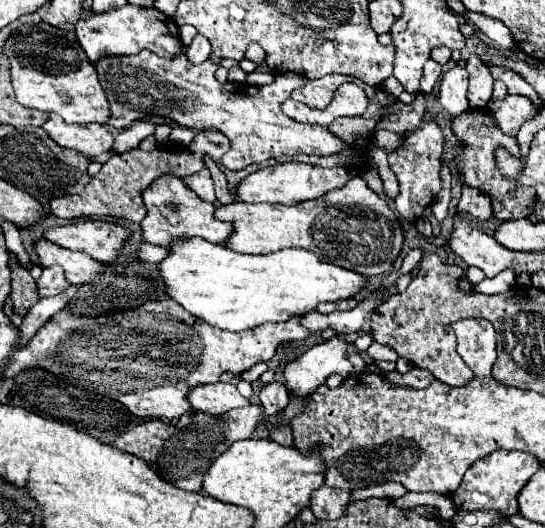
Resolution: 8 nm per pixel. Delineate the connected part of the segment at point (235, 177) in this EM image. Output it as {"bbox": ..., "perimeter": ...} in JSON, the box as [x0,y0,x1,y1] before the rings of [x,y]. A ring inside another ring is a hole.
{"bbox":[222,165,258,193],"perimeter":[[[250,165],[250,167],[246,167],[246,169],[242,169],[242,171],[230,171],[230,169],[226,169],[226,167],[222,167],[222,171],[226,173],[226,179],[228,179],[228,189],[230,189],[230,193],[236,193],[236,185],[246,177],[246,175],[250,175],[250,173],[254,173],[254,171],[258,171],[258,165]]]}

